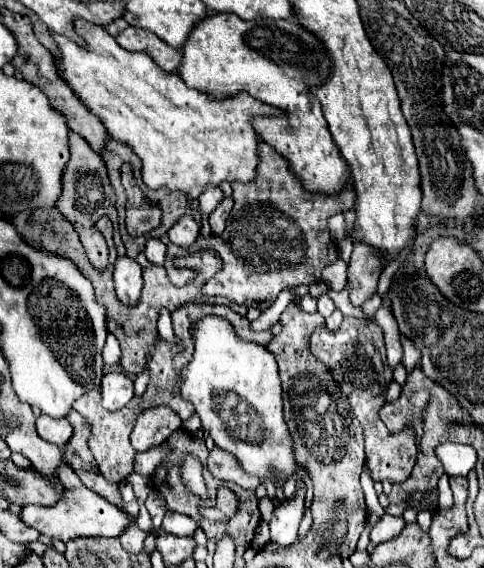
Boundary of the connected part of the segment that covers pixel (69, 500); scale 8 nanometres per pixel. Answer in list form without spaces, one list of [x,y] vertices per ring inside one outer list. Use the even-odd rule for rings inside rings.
[[[68,464],[61,465],[57,473],[66,488],[65,495],[53,507],[25,505],[19,513],[19,519],[27,527],[35,527],[39,533],[59,541],[71,541],[75,537],[119,537],[119,533],[123,533],[123,529],[135,521],[133,517],[125,515],[121,509],[111,505],[107,499],[85,489],[85,485],[81,485],[81,479],[73,473]]]

